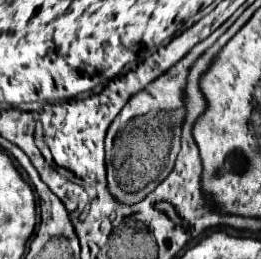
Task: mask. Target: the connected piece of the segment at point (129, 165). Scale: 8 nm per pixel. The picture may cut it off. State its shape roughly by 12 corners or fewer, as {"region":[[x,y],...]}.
{"region":[[195,59],[135,93],[105,135],[107,189],[143,201],[173,169]]}

